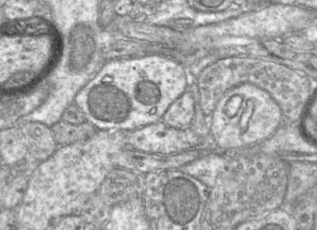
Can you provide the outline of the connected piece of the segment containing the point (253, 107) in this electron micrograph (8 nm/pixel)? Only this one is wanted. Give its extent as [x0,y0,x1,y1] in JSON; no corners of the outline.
[209,83,283,151]

